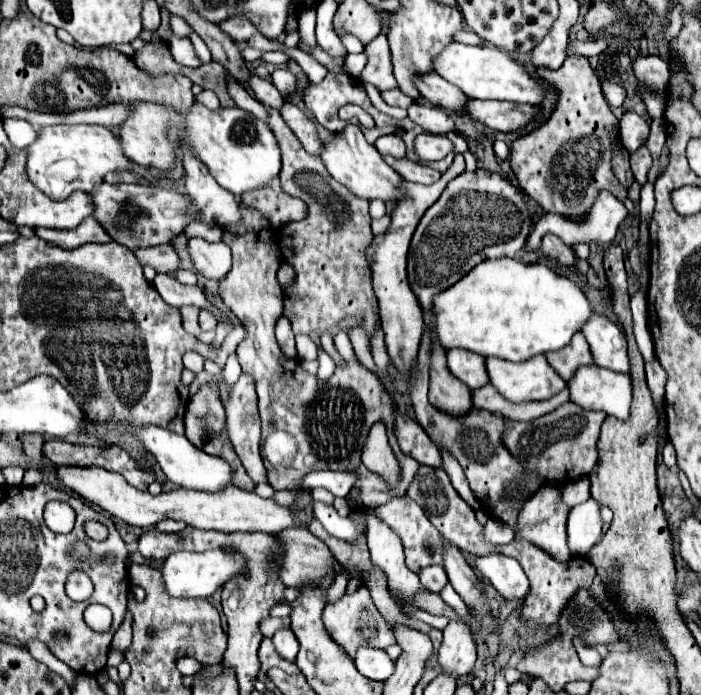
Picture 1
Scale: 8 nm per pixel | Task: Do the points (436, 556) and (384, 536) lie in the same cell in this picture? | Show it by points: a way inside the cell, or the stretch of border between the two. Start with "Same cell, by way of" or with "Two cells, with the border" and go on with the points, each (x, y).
Two cells, with the border (373, 510), (380, 519), (384, 520), (384, 523), (387, 523), (400, 536), (403, 548), (405, 549), (406, 565), (410, 571), (418, 574)

